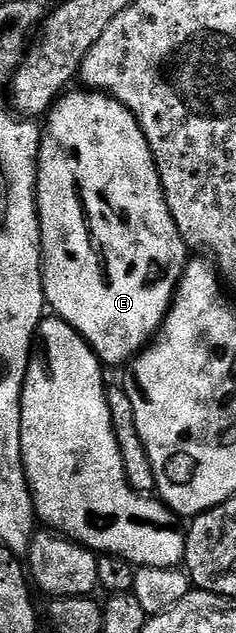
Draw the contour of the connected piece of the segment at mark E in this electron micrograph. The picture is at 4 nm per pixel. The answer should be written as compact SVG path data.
M69 90L49 109L43 124L41 152L37 155L37 216L41 220L41 277L45 291L46 305L93 347L93 353L101 359L102 365L117 368L128 365L133 357L146 347L160 332L165 322L165 315L177 295L177 284L187 263L187 245L175 226L175 218L171 218L171 210L165 201L161 189L161 179L155 166L155 158L151 154L151 146L143 134L137 119L113 96L92 90Z

